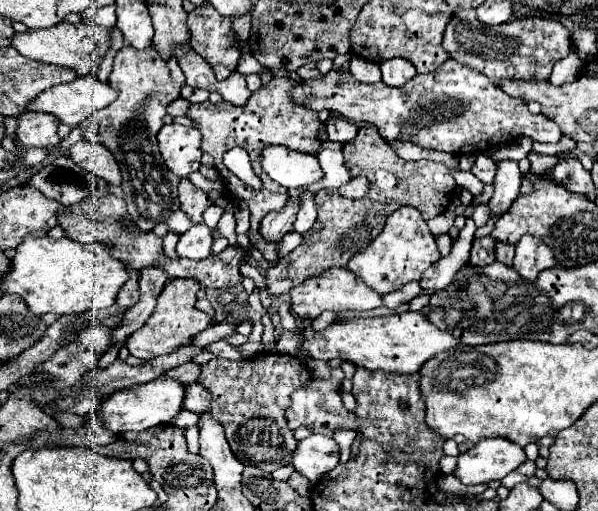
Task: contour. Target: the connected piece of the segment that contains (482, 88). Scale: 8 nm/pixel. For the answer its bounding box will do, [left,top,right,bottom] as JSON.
[292,59,562,155]

